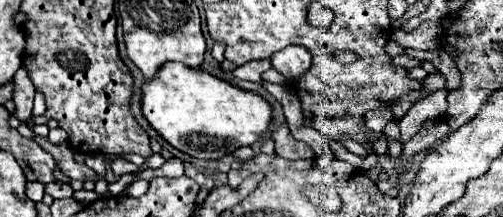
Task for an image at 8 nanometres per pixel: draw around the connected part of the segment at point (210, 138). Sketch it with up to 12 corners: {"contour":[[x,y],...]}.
{"contour":[[167,63],[143,115],[175,149],[221,159],[273,121],[261,95]]}

